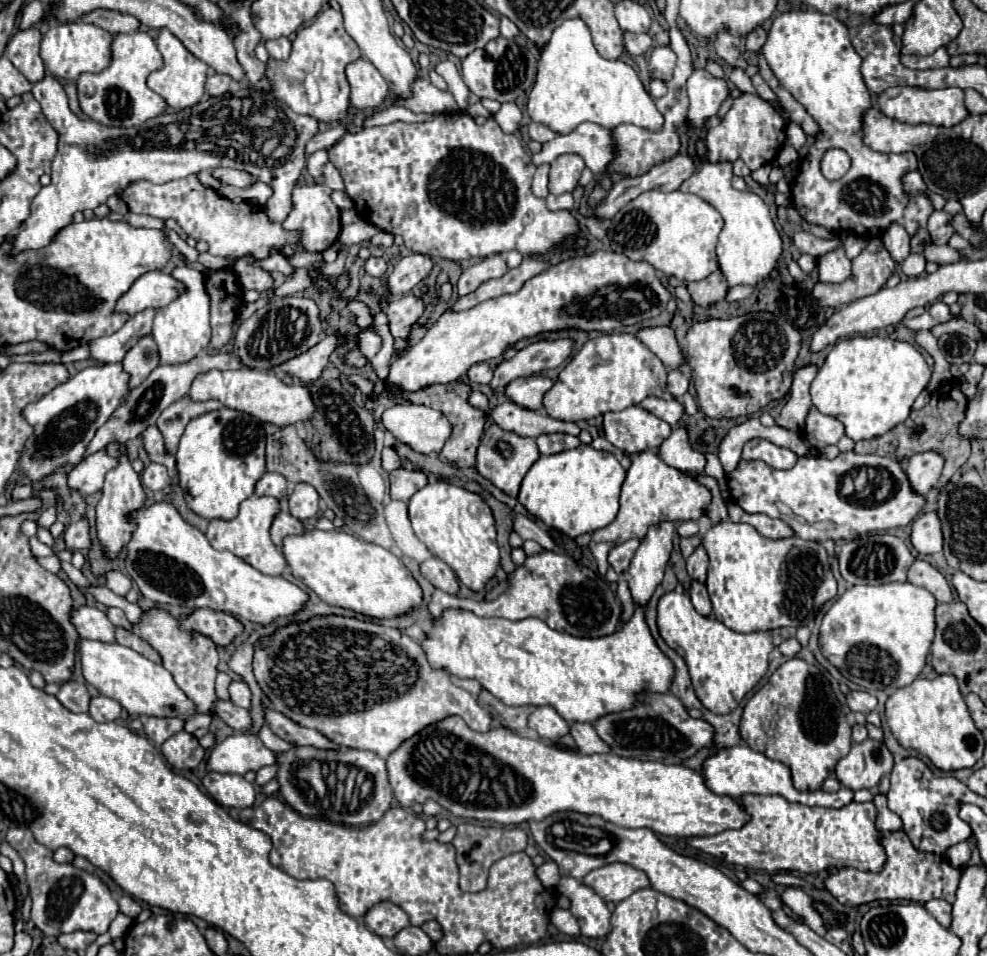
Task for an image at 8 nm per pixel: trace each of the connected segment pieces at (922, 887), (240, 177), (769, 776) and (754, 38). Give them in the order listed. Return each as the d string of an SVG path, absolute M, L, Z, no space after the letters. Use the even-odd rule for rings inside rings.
M903 831L895 833L883 833L881 843L887 851L887 861L881 873L865 873L859 869L839 869L833 871L825 879L825 887L831 891L831 895L849 907L857 907L869 901L877 899L907 899L917 903L927 903L931 899L945 899L949 903L955 901L955 891L959 885L961 871L955 869L943 855L935 853L923 853L915 849L909 841L909 837Z
M213 169L213 175L227 185L235 185L235 187L249 187L255 183L255 177L251 177L249 173L243 173L239 169Z
M735 745L723 751L717 751L711 755L703 765L703 777L707 787L717 795L729 795L733 799L739 799L747 793L753 795L781 795L787 801L803 803L803 805L819 805L819 807L833 807L839 809L853 801L853 791L847 787L841 787L837 793L827 793L823 789L819 791L797 791L793 785L791 769L779 761L769 759L767 755L749 749L747 745Z
M757 27L757 29L753 29L753 31L747 35L745 47L747 47L747 51L759 51L765 41L767 41L767 31L765 31L763 27Z

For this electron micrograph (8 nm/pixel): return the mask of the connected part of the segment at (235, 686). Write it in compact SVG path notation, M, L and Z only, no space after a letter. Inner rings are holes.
M233 681L229 687L229 693L231 693L231 701L237 707L247 707L247 709L251 707L251 691L243 681Z

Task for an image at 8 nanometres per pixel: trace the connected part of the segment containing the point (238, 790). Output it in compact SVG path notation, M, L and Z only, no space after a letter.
M211 771L201 783L207 793L223 807L251 807L255 803L255 787L241 775Z

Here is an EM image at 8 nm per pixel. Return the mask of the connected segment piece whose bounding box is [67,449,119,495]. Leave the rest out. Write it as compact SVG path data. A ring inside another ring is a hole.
M105 449L97 451L95 455L87 457L85 461L81 461L69 475L69 487L73 487L75 491L79 491L81 495L91 495L97 493L103 487L103 479L105 473L115 469L115 465L119 465L117 457L111 457Z

